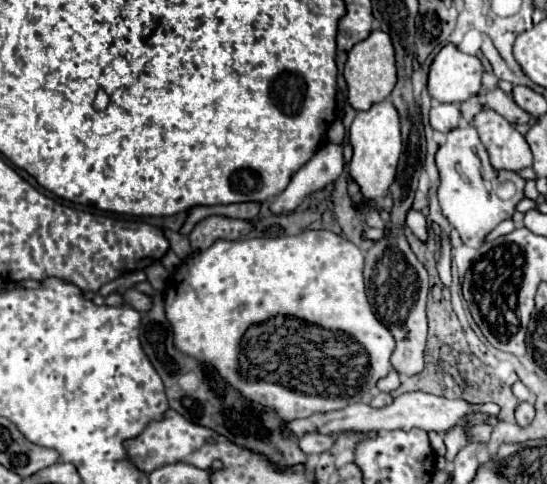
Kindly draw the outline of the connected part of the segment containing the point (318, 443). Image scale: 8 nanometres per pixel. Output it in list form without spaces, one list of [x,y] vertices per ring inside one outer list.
[[[309,433],[307,437],[299,439],[299,447],[305,455],[321,455],[333,447],[335,439],[321,435],[321,433]]]

